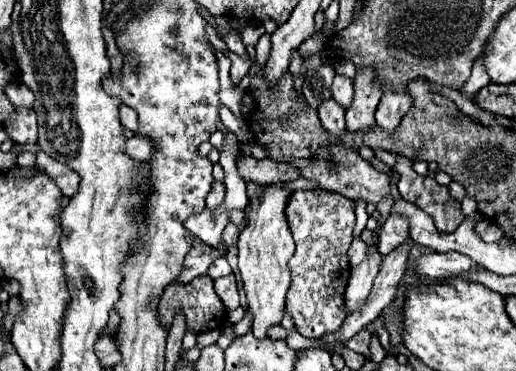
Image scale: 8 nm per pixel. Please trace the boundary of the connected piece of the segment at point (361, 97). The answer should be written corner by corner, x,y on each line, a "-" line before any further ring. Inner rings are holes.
358,68
354,80
354,102
346,112
346,130
370,130
374,126
374,112
380,102
380,86
374,82
372,68

